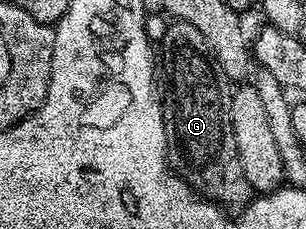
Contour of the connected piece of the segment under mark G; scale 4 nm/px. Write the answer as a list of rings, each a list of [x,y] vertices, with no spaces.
[[[174,20],[167,23],[166,33],[160,42],[160,72],[166,75],[166,96],[161,97],[162,125],[166,131],[166,161],[177,172],[178,177],[185,180],[189,188],[201,194],[205,199],[226,210],[241,210],[250,203],[252,189],[248,178],[240,170],[240,154],[236,154],[236,138],[232,138],[230,113],[228,111],[227,93],[222,93],[228,87],[218,65],[212,46],[196,30],[196,26],[188,26],[188,22]]]

